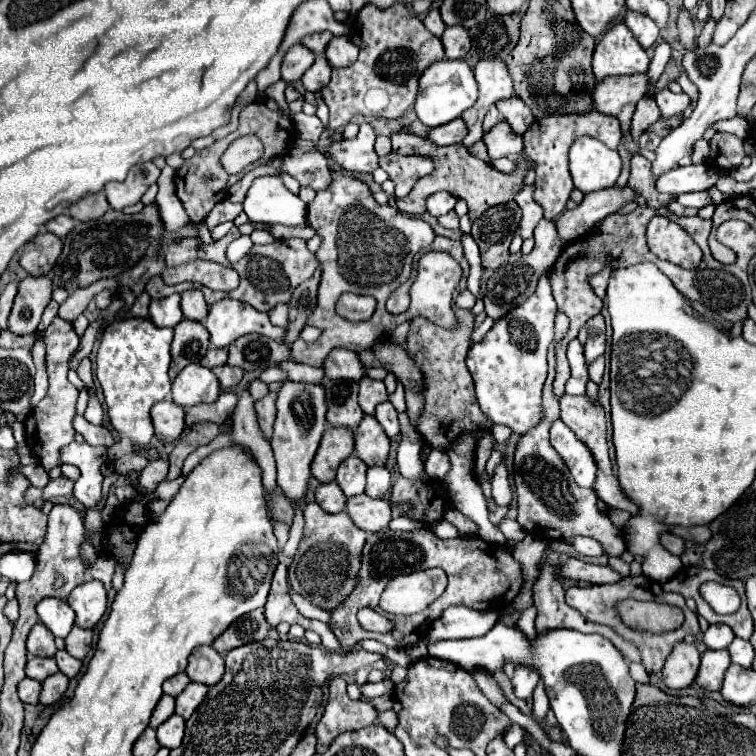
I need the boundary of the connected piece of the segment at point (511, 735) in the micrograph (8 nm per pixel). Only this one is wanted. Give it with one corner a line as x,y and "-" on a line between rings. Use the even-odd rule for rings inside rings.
512,725
512,729
504,735
504,743
508,745
508,749
514,749
518,743
522,743
522,727
518,725

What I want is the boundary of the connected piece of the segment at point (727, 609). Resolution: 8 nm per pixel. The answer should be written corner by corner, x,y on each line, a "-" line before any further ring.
706,581
700,585
700,595
710,603
716,613
734,613
740,607
740,597
736,589
724,583

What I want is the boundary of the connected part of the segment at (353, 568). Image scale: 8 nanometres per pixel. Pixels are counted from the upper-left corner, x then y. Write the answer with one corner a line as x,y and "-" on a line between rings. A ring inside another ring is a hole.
314,501
304,505
304,521
304,535
288,569
288,579
294,593
306,597
320,609
334,611
344,603
344,599
354,591
358,583
356,577
360,571
360,557
366,543
366,533
352,523
348,513
326,513
-
334,543
342,547
332,547

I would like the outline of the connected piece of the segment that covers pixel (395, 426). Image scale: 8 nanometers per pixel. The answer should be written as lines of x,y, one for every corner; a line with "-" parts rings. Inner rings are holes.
384,401
382,405
378,405
374,417
378,419
378,423
382,425
382,429
386,431
388,437
396,437
400,433
398,413
396,413
396,409
394,409
394,405
390,401

